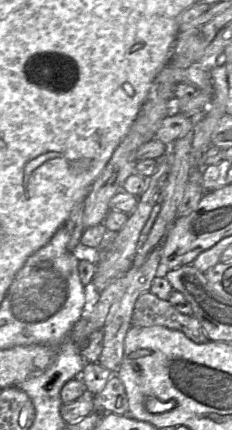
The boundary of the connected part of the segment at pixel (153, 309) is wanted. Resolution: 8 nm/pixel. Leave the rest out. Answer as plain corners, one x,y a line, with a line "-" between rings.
150,291
141,294
135,304
131,326
164,326
178,330
197,344
209,341
200,322
193,316
180,313
168,300
161,300

